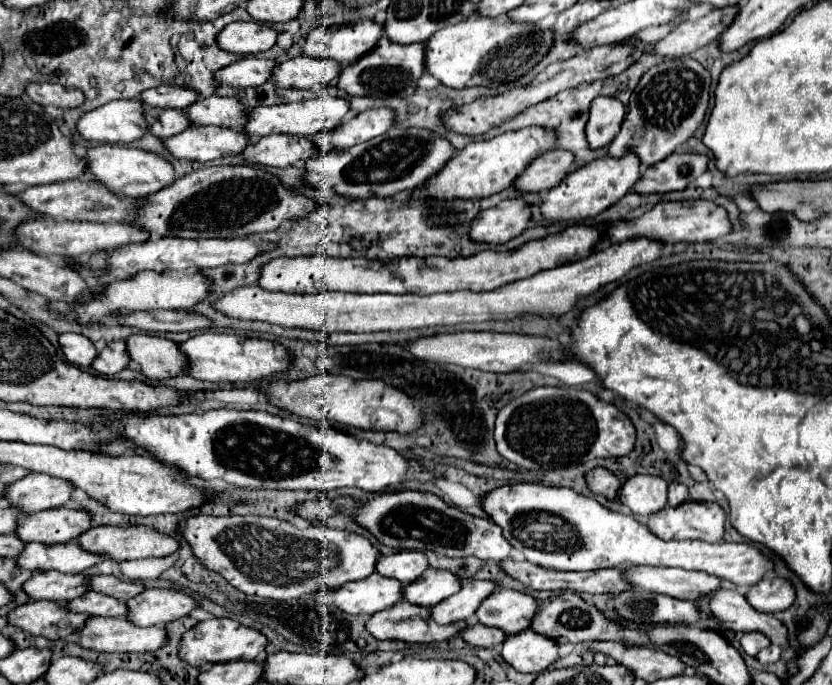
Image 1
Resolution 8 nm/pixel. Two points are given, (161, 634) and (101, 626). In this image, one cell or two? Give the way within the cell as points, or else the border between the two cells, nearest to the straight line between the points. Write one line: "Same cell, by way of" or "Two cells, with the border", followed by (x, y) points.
Same cell, by way of (130, 631)

